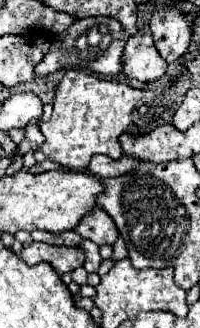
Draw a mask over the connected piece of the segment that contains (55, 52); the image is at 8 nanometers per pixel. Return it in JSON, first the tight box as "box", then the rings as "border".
{"box":[36,16,128,78],"border":[[[104,16],[82,18],[82,20],[76,18],[74,24],[66,32],[52,38],[50,50],[36,64],[36,76],[46,78],[48,74],[62,70],[62,68],[88,68],[96,74],[114,76],[120,72],[120,56],[122,56],[126,42],[128,42],[126,32],[112,18],[104,18]]]}

